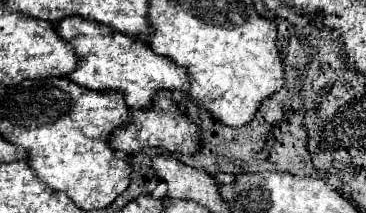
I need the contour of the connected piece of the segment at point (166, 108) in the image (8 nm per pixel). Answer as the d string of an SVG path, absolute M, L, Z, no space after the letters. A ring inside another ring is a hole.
M160 91L156 93L150 107L140 111L130 109L130 121L114 129L108 137L108 143L114 151L124 151L124 153L138 153L144 147L156 147L170 153L194 153L200 145L200 137L198 137L198 127L178 111L172 93Z

